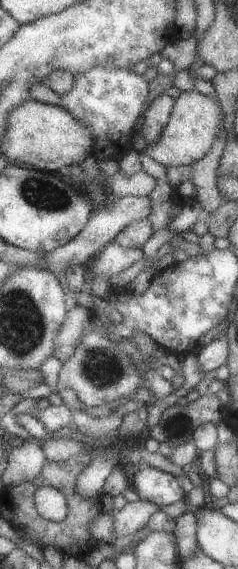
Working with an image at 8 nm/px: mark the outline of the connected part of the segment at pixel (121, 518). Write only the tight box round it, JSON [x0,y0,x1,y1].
[109,499,159,545]

